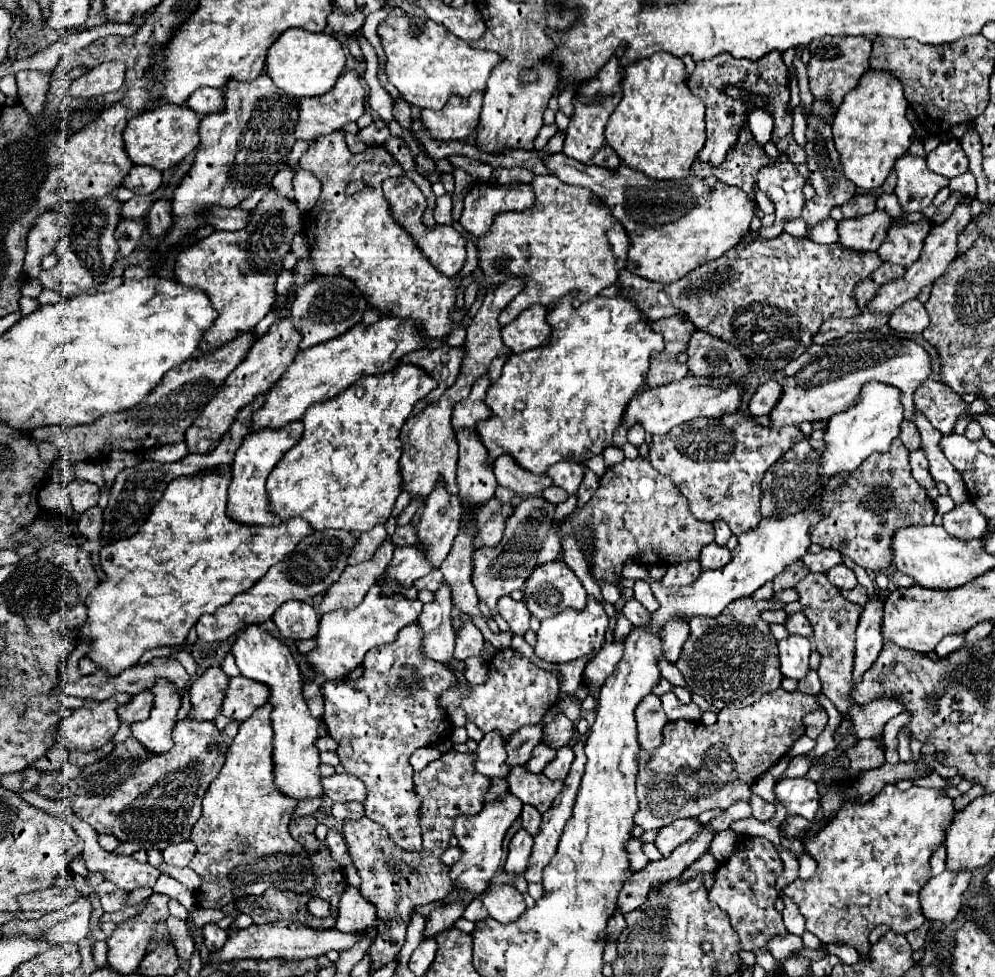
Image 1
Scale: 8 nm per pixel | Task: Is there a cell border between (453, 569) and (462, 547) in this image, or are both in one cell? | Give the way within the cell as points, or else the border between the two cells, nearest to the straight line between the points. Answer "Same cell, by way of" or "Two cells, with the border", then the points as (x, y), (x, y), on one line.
Same cell, by way of (454, 559)

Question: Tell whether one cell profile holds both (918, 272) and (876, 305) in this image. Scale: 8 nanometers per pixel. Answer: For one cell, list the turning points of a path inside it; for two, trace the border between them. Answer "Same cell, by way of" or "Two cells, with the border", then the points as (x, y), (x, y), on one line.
Same cell, by way of (904, 296)

